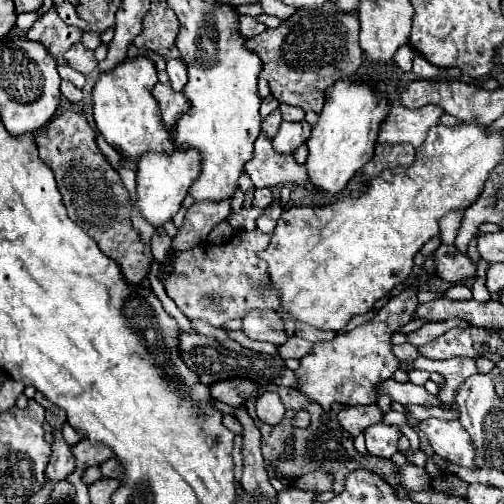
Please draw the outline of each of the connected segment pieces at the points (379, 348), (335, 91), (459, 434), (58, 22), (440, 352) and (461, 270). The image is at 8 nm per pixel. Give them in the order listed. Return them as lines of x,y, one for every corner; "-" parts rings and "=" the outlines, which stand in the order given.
410,286
402,294
390,298
384,304
384,308
372,320
356,326
354,330
350,330
346,334
338,334
330,342
316,342
314,348
312,348
312,352
300,360
300,368
296,370
296,376
298,376
296,390
302,392
304,396
308,396
310,400
314,400
316,404
320,404
324,410
328,410
334,402
346,404
346,406
350,406
350,404
374,404
376,402
376,384
380,384
384,380
390,380
392,374
398,368
398,360
392,354
390,336
396,332
396,328
400,328
402,324
406,324
406,322
412,320
412,314
414,314
416,304
418,304
416,294
418,294
418,288
=
354,78
338,80
328,88
324,110
320,112
318,124
312,126
312,134
306,142
306,170
312,186
318,192
340,194
342,190
346,190
354,174
374,156
378,126
386,118
386,112
388,104
378,100
372,86
360,84
=
422,420
418,426
428,436
434,454
438,454
440,458
444,458
444,460
448,460
452,464
464,466
464,468
472,468
472,470
478,468
476,460
474,460
474,456
476,456
474,442
470,440
470,434
462,428
462,424
458,420
452,420
452,422
446,422
446,420
=
53,5
48,14
44,14
42,18
38,18
34,22
34,26
26,32
28,40
40,42
48,52
52,52
52,56
56,58
56,62
64,64
62,54
82,38
82,30
76,26
68,26
56,12
=
452,328
440,338
432,340
428,346
420,346
418,354
432,360
448,360
454,356
478,358
478,344
482,344
482,340
486,340
484,328
=
442,244
434,252
434,262
436,262
436,276
442,280
460,282
476,276
476,264
468,256
460,254
454,246

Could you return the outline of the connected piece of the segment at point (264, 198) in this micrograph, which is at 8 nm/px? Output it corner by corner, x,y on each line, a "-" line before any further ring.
256,188
254,190
254,206
268,206
274,200
270,188

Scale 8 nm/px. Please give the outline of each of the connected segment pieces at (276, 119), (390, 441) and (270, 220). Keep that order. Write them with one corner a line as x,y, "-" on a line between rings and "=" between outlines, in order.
274,110
270,116
266,116
266,118
262,120
262,132
264,132
268,138
274,138
274,134
276,134
278,128
280,128
280,122
282,122
282,116
280,116
278,110
=
380,422
380,424
366,428
364,436
366,436
366,450
372,456
390,458
392,454
398,452
398,448
396,448
396,442
400,436
398,428
392,428
392,426
=
276,204
272,210
264,212
264,214
258,218
258,230
270,234
270,232
276,228
276,222
278,222
280,214
282,214
282,212
280,212
280,206
278,206
278,204

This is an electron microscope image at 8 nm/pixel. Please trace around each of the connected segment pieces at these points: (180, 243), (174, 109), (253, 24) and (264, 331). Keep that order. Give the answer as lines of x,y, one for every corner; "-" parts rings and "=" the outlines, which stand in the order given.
230,200
222,202
194,202
192,208
186,212
184,224
174,236
174,250
178,248
192,248
208,238
208,234
228,216
232,214
=
158,82
154,86
152,94
158,100
166,128
172,128
176,124
178,116
182,116
190,108
190,100
186,100
186,96
182,92
174,92
170,88
170,82
=
238,16
238,34
242,38
252,38
252,36
264,32
264,30
266,30
266,26
260,24
260,22
256,22
254,18
250,18
250,16
=
250,310
242,318
242,332
252,340
272,342
278,346
288,340
282,322
274,310

